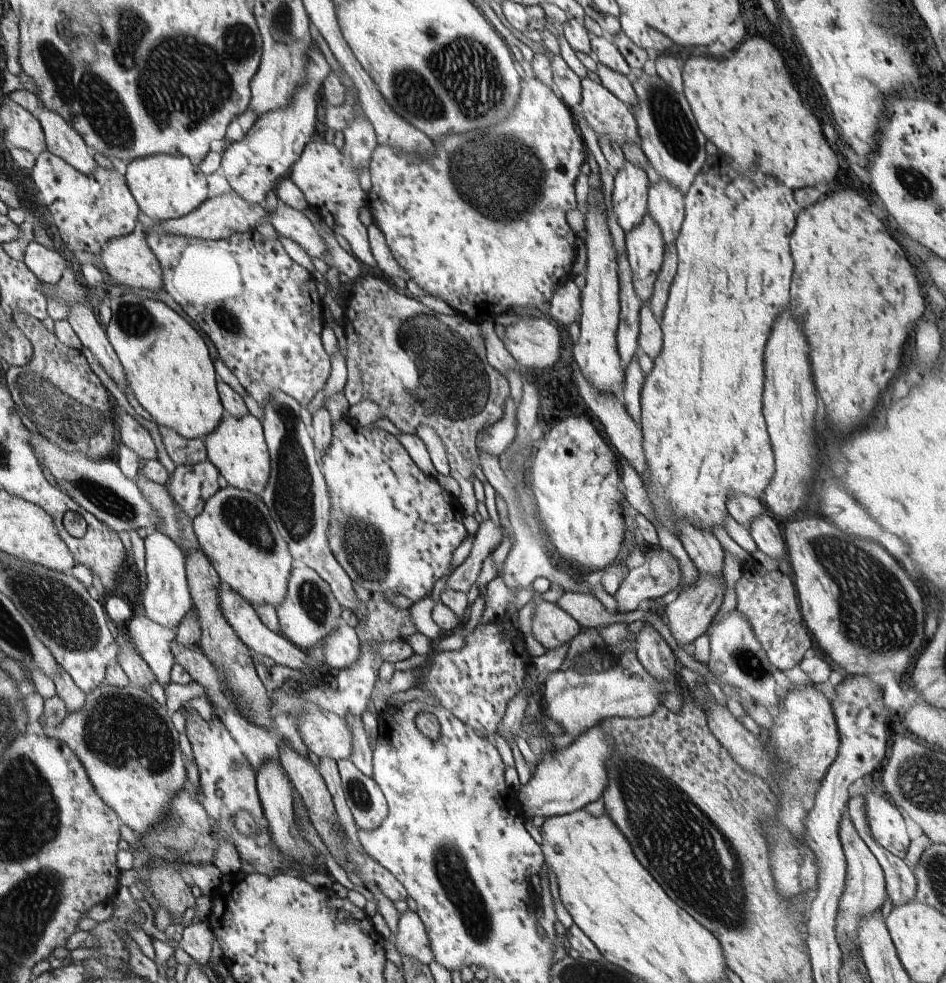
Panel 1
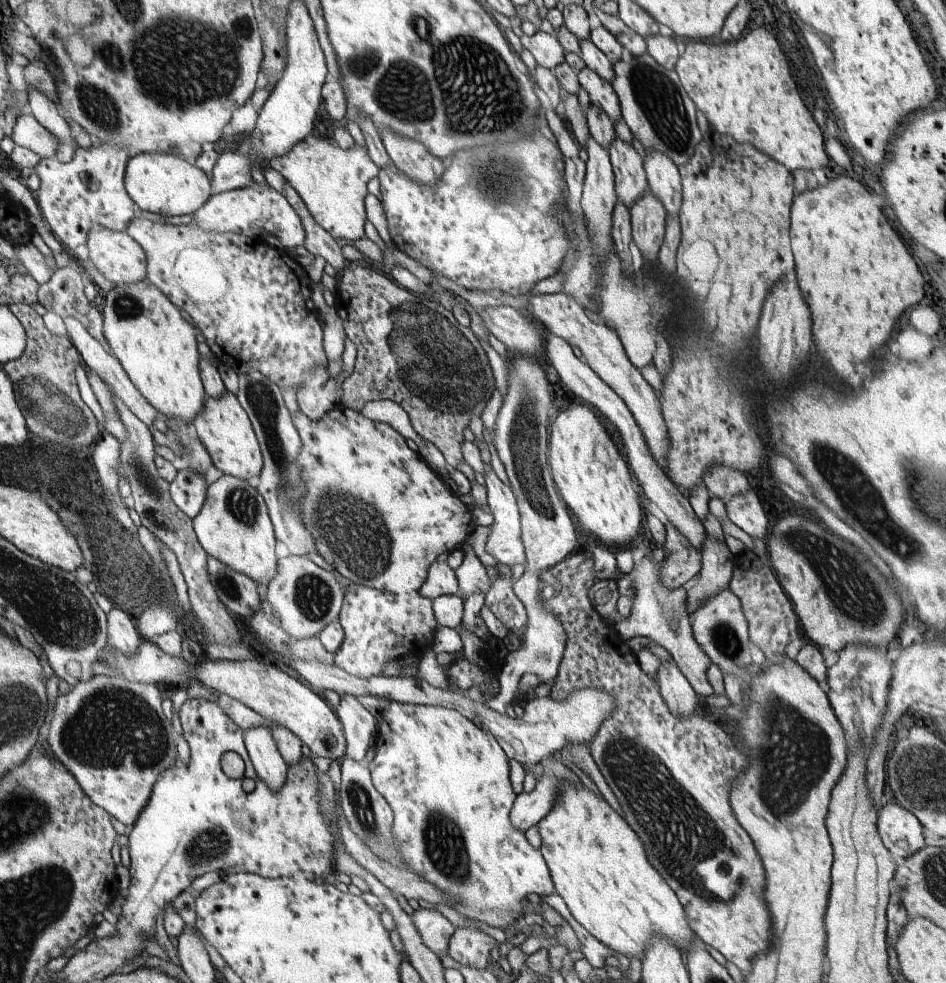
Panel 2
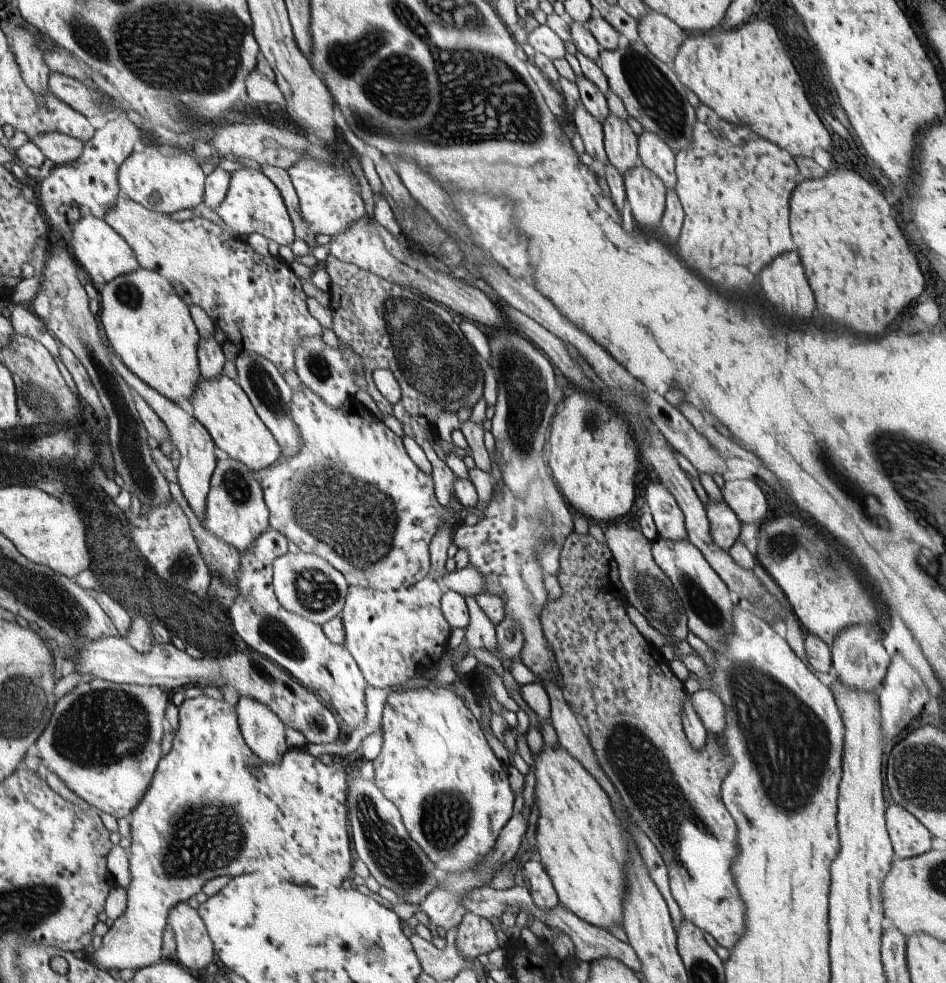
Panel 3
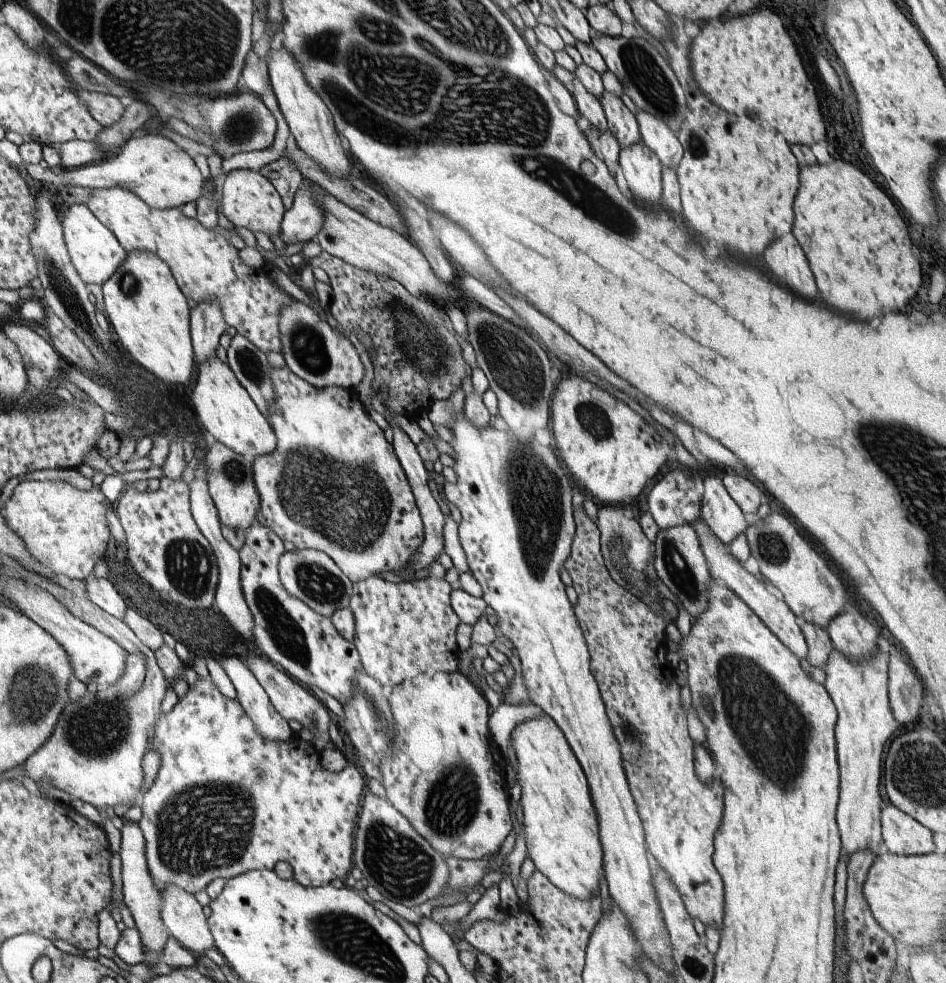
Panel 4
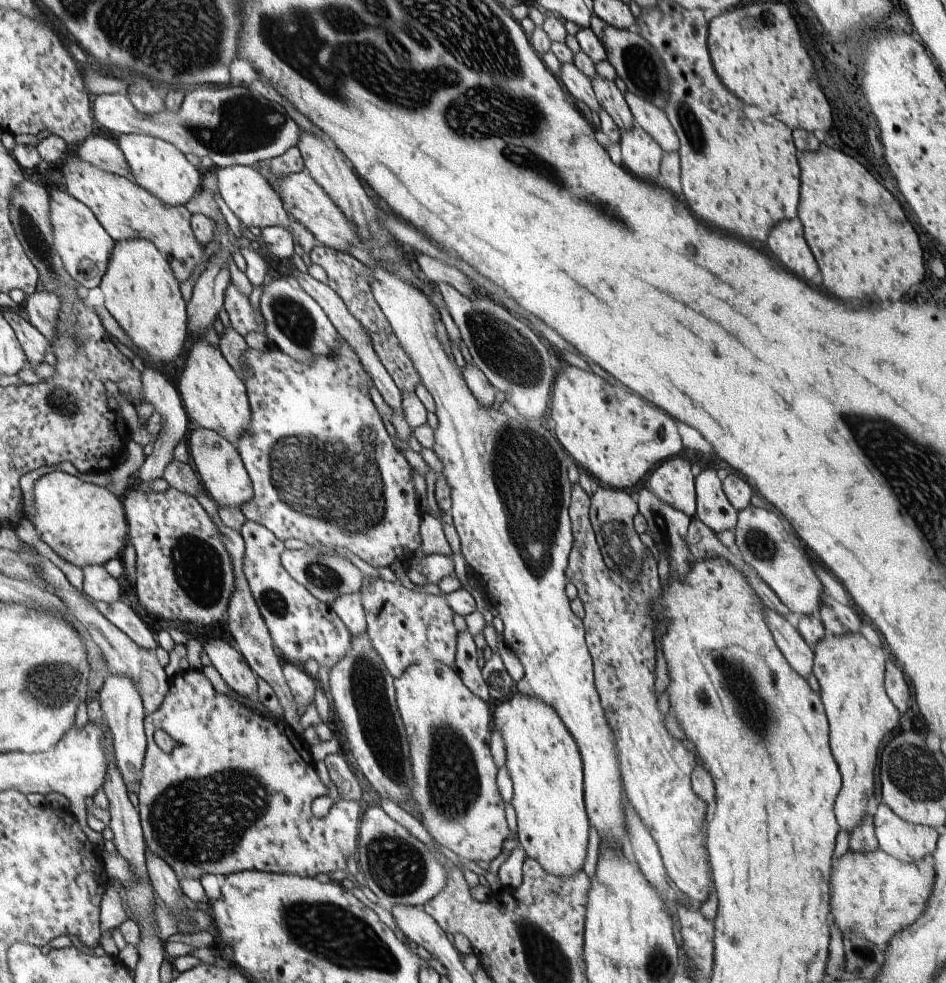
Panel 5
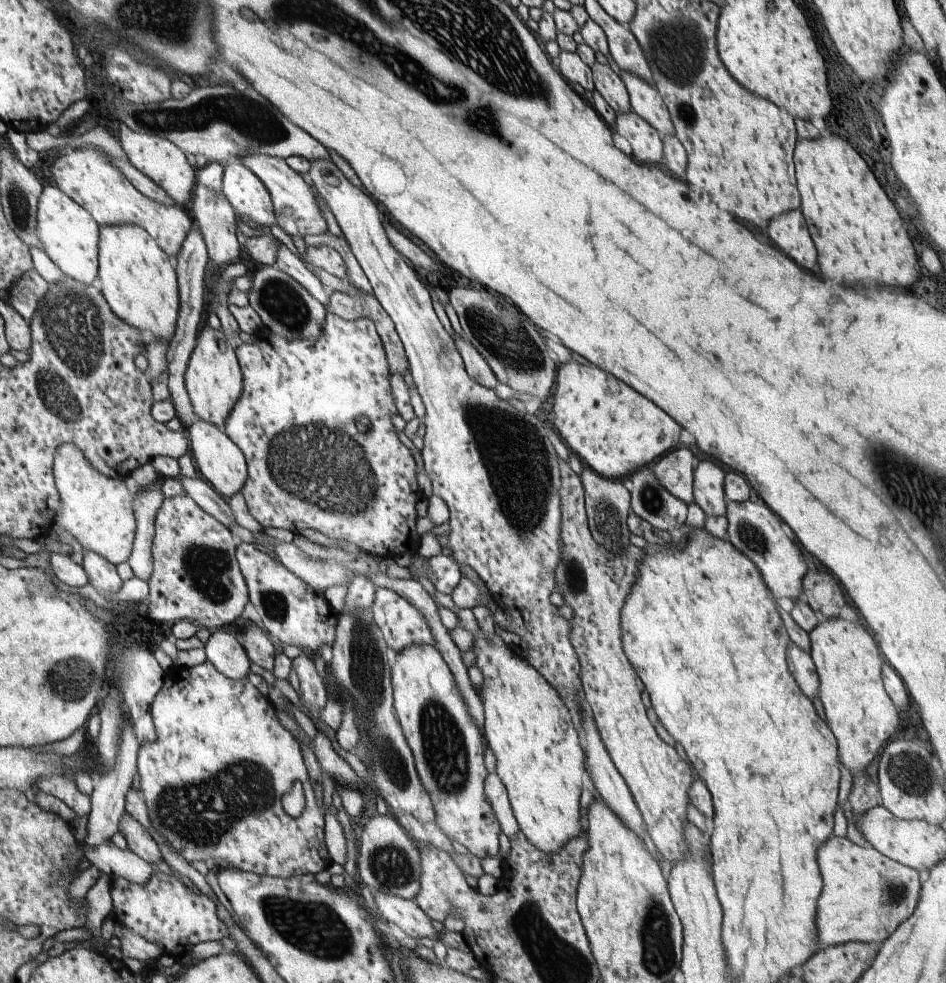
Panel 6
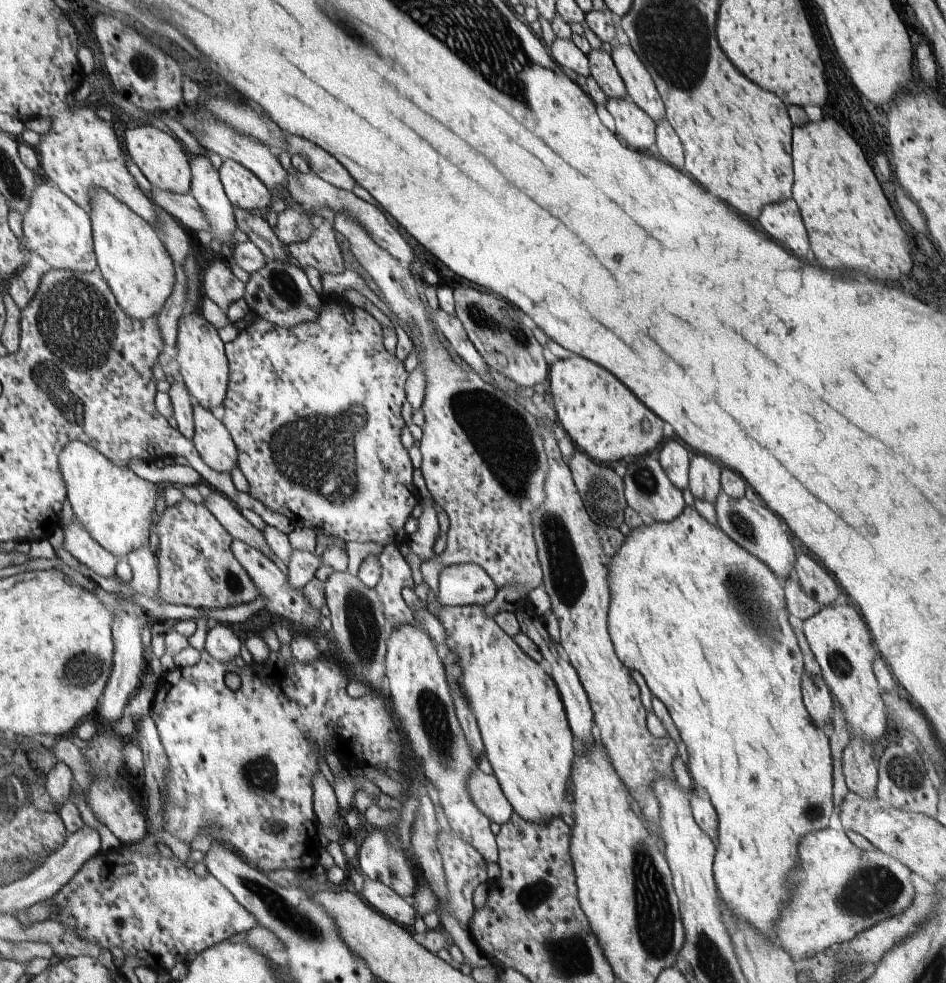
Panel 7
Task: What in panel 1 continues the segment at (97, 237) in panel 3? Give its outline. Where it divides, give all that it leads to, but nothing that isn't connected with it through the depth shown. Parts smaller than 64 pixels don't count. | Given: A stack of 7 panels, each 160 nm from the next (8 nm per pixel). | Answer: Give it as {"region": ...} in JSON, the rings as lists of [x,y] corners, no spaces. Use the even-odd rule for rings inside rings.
{"region":[[[138,222],[138,226],[132,234],[128,236],[120,236],[120,238],[112,238],[104,244],[104,250],[101,257],[104,268],[108,274],[112,276],[119,285],[142,288],[151,291],[159,291],[164,288],[164,280],[162,280],[162,266],[158,262],[158,258],[154,256],[152,248],[149,247],[146,234],[142,234],[142,224]]]}

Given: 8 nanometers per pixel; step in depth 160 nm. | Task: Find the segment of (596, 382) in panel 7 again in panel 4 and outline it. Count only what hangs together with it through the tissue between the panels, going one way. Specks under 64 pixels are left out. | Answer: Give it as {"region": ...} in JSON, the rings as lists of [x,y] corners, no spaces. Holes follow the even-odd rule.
{"region":[[[572,374],[570,378],[562,379],[556,387],[554,396],[551,400],[551,417],[552,426],[551,430],[554,434],[555,442],[558,446],[556,453],[558,454],[562,464],[565,466],[567,473],[571,476],[575,486],[578,486],[583,494],[591,494],[593,499],[597,502],[598,506],[612,505],[612,506],[626,506],[631,503],[642,492],[642,488],[648,484],[648,480],[652,480],[656,474],[658,474],[662,464],[668,459],[668,455],[674,450],[674,444],[676,444],[676,435],[672,433],[666,427],[662,425],[654,425],[648,420],[644,419],[638,412],[632,410],[623,401],[620,401],[614,395],[611,395],[609,391],[597,386],[595,383],[588,381],[588,379],[580,377],[580,375]]]}

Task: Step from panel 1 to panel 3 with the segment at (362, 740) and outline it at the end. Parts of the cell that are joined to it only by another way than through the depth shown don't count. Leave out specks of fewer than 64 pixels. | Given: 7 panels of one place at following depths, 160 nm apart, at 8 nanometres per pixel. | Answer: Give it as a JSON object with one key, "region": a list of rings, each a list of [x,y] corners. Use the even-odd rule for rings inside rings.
{"region":[[[268,528],[241,552],[237,580],[237,597],[229,608],[232,626],[242,640],[268,657],[308,690],[325,690],[332,699],[333,709],[352,728],[362,728],[366,717],[364,690],[366,679],[344,646],[332,642],[322,625],[286,610],[273,589],[273,562],[288,553],[287,538],[276,529]]]}

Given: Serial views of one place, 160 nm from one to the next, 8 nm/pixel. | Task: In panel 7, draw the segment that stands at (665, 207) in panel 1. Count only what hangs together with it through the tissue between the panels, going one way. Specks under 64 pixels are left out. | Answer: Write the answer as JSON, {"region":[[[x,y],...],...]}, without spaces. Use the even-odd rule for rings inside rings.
{"region":[[[614,42],[611,57],[625,84],[628,98],[657,123],[665,118],[665,104],[647,67],[628,44]]]}

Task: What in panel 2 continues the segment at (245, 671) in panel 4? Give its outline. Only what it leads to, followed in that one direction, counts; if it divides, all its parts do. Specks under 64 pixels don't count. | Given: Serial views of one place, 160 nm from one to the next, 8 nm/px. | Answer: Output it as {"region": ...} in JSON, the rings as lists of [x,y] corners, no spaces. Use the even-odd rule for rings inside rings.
{"region":[[[262,726],[247,728],[243,739],[257,776],[278,793],[285,785],[289,766],[276,746],[273,732]]]}

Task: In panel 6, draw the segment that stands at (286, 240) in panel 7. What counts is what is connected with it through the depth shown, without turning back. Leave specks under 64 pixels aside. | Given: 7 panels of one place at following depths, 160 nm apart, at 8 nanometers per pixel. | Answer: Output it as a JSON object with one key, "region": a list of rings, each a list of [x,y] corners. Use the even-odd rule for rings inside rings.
{"region":[[[254,153],[241,156],[238,160],[244,166],[247,166],[268,189],[274,205],[276,224],[291,237],[300,256],[304,258],[307,249],[304,237],[307,234],[324,234],[328,232],[326,220],[322,215],[321,208],[318,206],[316,196],[310,190],[312,185],[307,185],[301,174],[292,170],[290,165],[286,164],[286,159]]]}

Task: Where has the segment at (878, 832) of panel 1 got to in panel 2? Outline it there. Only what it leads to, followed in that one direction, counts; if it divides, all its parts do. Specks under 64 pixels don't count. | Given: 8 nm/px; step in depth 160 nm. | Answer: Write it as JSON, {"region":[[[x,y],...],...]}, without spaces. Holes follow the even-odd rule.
{"region":[[[883,803],[877,827],[879,837],[896,858],[908,858],[926,846],[922,823],[897,803]]]}

